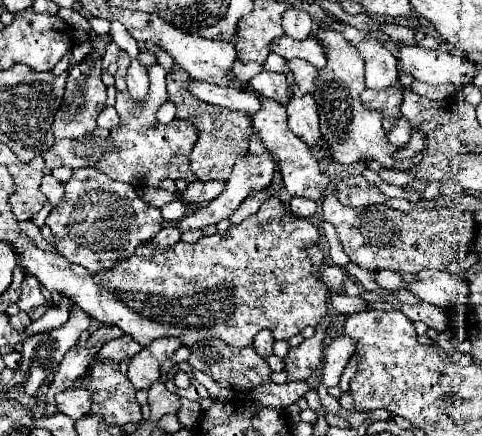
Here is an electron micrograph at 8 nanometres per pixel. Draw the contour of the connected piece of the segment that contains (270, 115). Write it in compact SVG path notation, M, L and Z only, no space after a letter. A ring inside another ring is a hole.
M259 95L259 99L261 99L261 109L251 115L251 123L253 123L255 133L265 143L267 151L279 163L287 193L291 197L307 197L307 199L313 199L313 201L323 199L323 195L327 191L327 185L329 185L329 177L319 169L309 145L305 141L301 141L299 137L295 137L295 133L287 127L285 107L281 103L277 103L277 101L273 101L273 99L263 97L263 95Z

